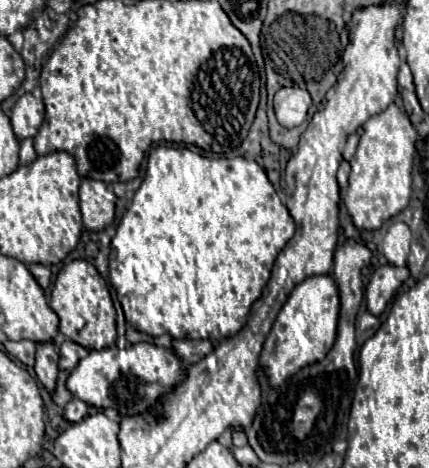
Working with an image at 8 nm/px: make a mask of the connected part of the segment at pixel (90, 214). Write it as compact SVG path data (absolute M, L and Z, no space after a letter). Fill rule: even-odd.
M82 179L80 185L80 211L84 225L90 231L100 231L114 219L116 195L104 181Z

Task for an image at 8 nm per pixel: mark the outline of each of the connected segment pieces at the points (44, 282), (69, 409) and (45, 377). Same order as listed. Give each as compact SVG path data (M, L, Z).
M28 265L28 271L36 277L40 287L46 289L50 285L50 267L46 267L46 265Z
M76 397L64 407L64 417L66 417L68 421L72 421L72 423L82 421L86 415L88 415L88 405L86 405L84 401L76 399Z
M38 343L36 345L36 367L34 367L38 381L44 385L48 395L54 395L56 381L58 381L58 349L52 343Z

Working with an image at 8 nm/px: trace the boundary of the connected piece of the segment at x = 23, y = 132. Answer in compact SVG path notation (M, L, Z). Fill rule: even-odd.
M24 93L16 105L12 107L12 129L14 135L22 141L28 137L34 137L38 133L38 127L44 119L44 103L42 99L36 99L32 93Z

